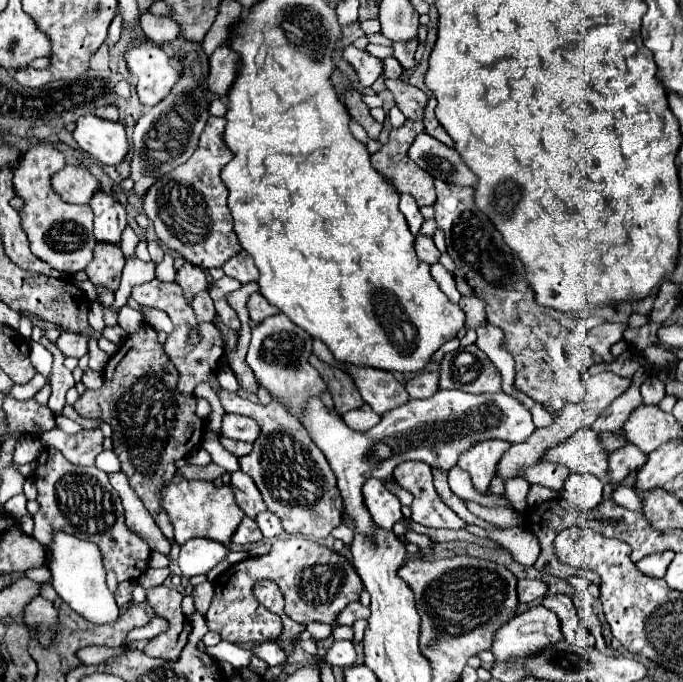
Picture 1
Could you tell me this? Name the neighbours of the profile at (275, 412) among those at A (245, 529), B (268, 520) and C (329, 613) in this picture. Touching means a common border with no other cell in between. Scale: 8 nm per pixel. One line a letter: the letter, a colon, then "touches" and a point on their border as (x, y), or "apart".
A: apart
B: touches (278, 517)
C: touches (304, 536)

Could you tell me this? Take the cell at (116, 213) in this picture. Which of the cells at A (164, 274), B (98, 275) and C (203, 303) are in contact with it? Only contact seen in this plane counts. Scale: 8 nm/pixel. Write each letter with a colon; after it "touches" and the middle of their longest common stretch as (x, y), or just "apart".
A: apart
B: touches (107, 242)
C: apart

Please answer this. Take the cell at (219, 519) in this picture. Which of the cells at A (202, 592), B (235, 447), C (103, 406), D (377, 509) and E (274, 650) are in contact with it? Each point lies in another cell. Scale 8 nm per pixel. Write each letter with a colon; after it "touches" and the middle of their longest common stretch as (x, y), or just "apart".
A: apart
B: apart
C: touches (164, 508)
D: apart
E: apart

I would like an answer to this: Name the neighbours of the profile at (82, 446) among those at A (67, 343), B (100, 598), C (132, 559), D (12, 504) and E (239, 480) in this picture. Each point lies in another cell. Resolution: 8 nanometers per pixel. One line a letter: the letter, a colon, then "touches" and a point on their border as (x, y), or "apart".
A: apart
B: apart
C: touches (66, 457)
D: apart
E: apart

